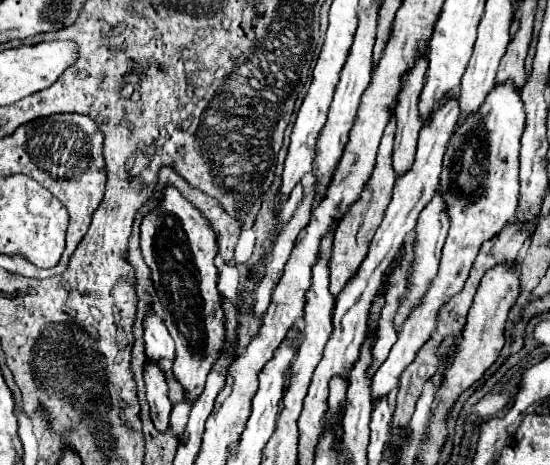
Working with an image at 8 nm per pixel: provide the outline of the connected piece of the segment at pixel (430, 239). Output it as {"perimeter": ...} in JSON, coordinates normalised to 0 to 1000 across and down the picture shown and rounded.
{"perimeter":[[[793,417],[793,426],[785,426],[785,434],[778,434],[778,443],[767,452],[753,503],[756,503],[756,581],[749,581],[749,615],[742,619],[742,641],[735,641],[735,649],[727,654],[727,667],[716,684],[720,701],[735,697],[745,667],[760,654],[764,637],[775,628],[778,606],[793,594],[796,563],[800,563],[800,542],[804,542],[804,529],[807,529],[807,512],[815,503],[815,465],[807,460],[807,430],[800,426],[800,417]]]}

